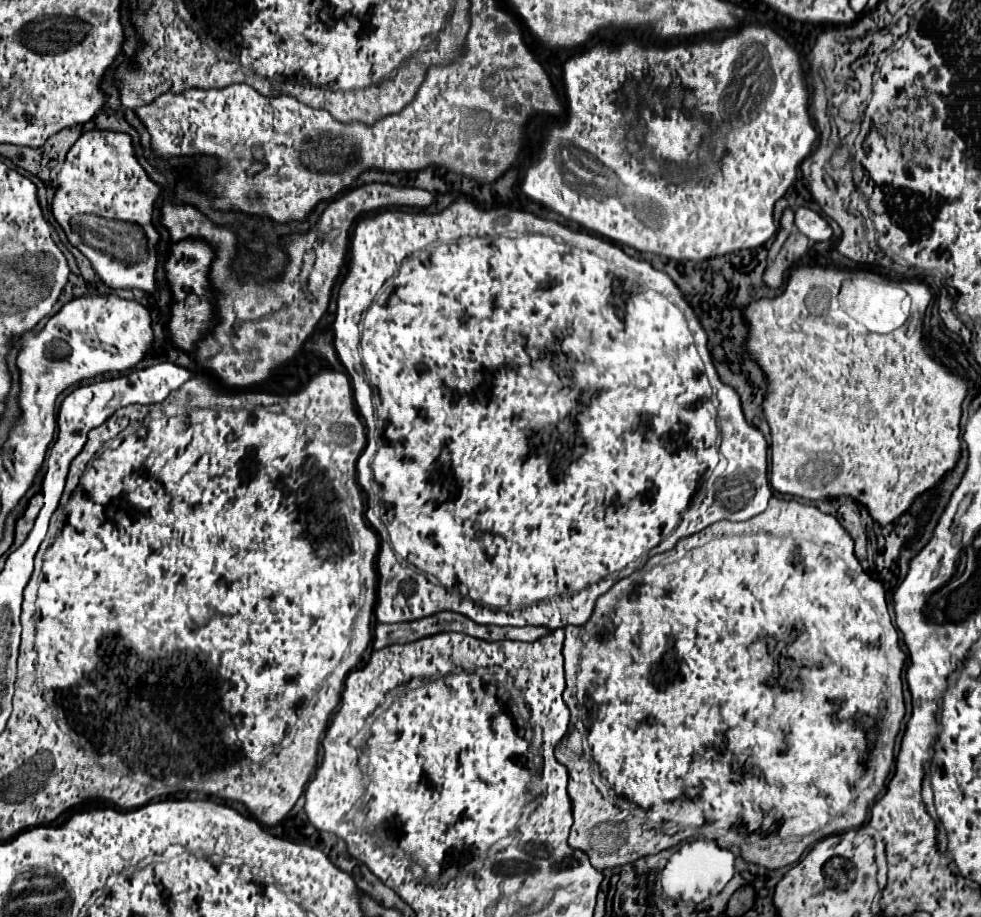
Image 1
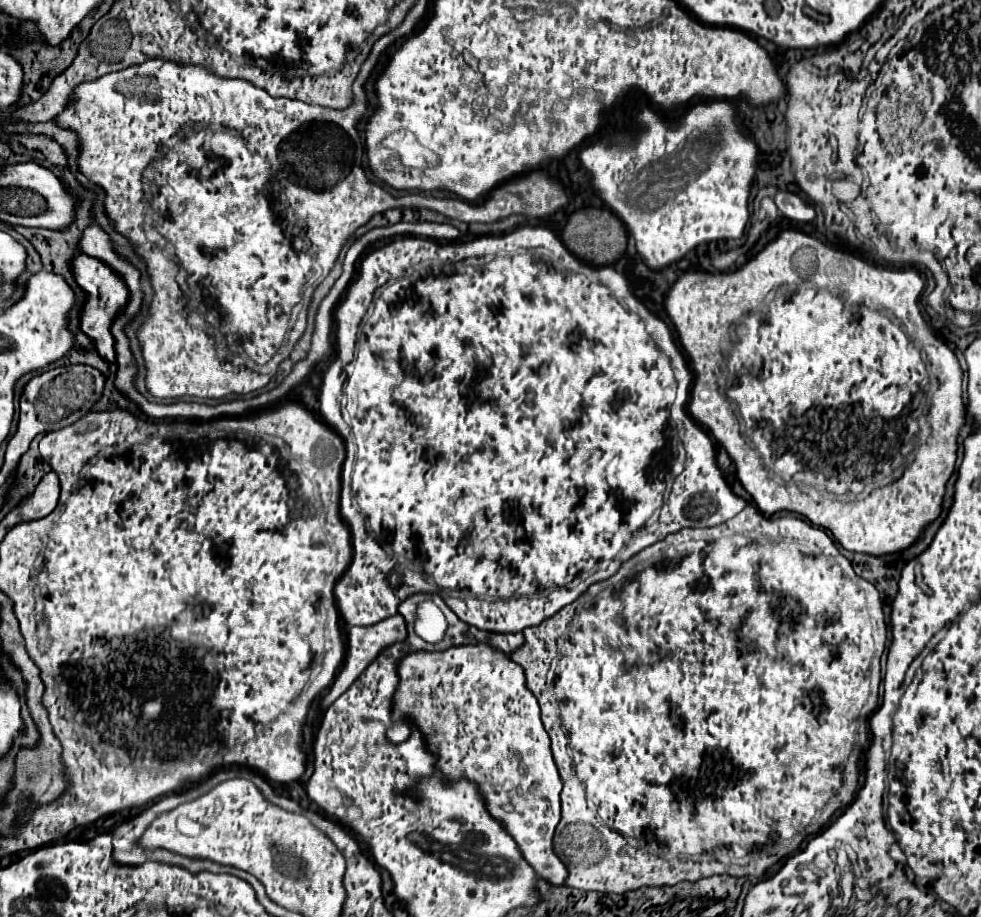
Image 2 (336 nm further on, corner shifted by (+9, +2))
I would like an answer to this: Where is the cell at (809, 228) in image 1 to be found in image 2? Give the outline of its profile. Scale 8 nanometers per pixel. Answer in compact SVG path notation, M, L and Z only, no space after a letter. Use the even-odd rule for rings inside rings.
M778 192L774 196L774 202L778 206L778 210L790 218L790 220L796 220L796 222L812 222L816 212L812 208L812 204L804 202L798 194L792 194L792 192Z

